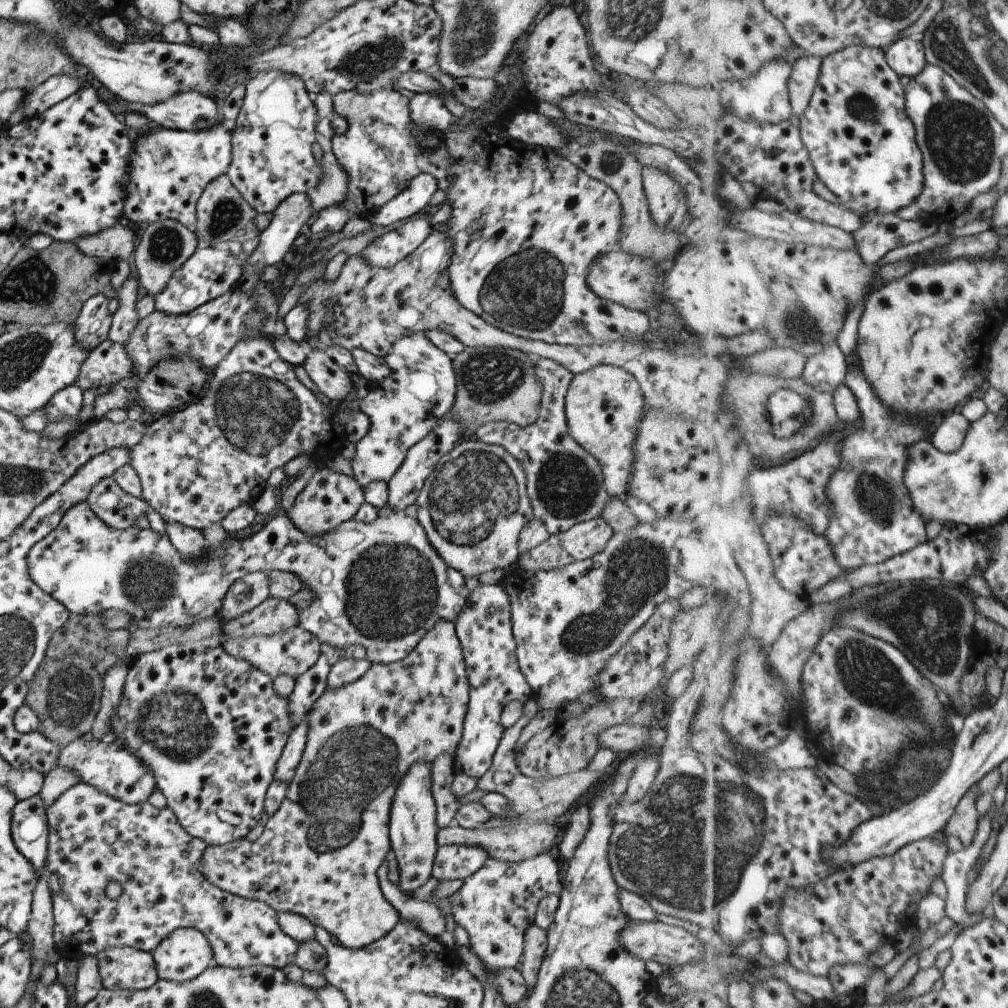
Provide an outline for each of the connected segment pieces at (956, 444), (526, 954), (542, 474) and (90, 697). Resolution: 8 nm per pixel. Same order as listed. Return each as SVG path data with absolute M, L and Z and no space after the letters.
M962 410L947 414L941 426L936 430L931 441L944 453L954 453L962 449L969 434L971 421Z
M530 926L525 935L525 948L519 963L518 970L526 982L529 992L537 982L539 967L541 966L547 948L547 931Z
M537 356L535 358L534 364L535 364L536 377L538 378L538 381L540 382L540 385L542 386L543 389L543 396L541 399L538 419L536 420L536 422L526 427L520 427L517 426L516 424L508 423L505 421L495 421L492 423L487 423L486 425L483 425L481 428L477 429L476 438L478 438L481 442L484 443L490 443L492 445L496 445L496 444L501 445L510 455L514 456L514 459L516 459L518 463L521 464L521 467L525 471L525 476L527 479L525 490L529 496L531 508L533 509L533 518L539 519L542 523L544 523L545 530L548 532L548 535L550 536L550 535L558 535L563 531L569 530L572 526L575 526L576 524L593 520L595 517L601 517L601 515L603 514L603 509L608 506L608 502L611 500L611 498L616 498L616 497L610 497L608 495L608 492L606 491L603 482L603 473L602 470L600 469L598 460L596 460L596 458L593 458L588 453L588 450L585 450L582 446L579 446L578 442L575 442L574 438L572 438L572 436L569 434L569 429L567 426L567 419L565 414L565 397L567 391L569 390L574 374L570 370L567 370L563 365L560 365L558 362L556 362L555 357Z
M70 613L66 624L55 631L47 647L45 658L29 687L25 704L39 717L41 724L38 726L38 732L54 742L58 748L62 749L72 741L80 740L82 736L91 733L101 706L103 676L126 656L131 633L132 631L128 629L107 630L103 616L100 614L76 615L75 613Z

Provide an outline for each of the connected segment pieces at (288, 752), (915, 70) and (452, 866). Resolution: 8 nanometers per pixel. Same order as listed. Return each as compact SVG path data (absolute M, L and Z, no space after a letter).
M309 712L303 716L301 722L293 728L288 743L277 763L275 778L290 783L295 776L296 768L300 764L307 744L307 733L309 730Z
M904 38L891 45L886 55L890 66L911 80L917 78L930 64L924 40Z
M443 845L438 848L431 876L440 881L464 880L488 861L486 850L470 845Z

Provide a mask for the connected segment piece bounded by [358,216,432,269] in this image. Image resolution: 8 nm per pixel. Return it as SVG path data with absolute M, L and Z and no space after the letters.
M427 216L408 220L404 226L398 226L376 238L358 254L370 267L389 268L406 259L431 234L432 225Z

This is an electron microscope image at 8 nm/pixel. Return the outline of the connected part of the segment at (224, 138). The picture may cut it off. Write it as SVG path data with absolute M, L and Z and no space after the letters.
M222 121L202 131L152 127L151 132L146 132L143 138L134 142L130 181L123 207L124 219L139 224L169 219L193 228L202 192L230 167L232 132Z

